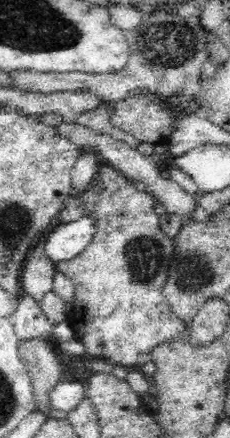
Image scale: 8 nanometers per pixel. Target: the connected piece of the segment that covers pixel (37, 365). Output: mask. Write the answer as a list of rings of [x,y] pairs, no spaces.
[[[47,338],[19,340],[19,352],[21,352],[21,360],[25,360],[27,372],[33,380],[35,412],[39,412],[47,420],[51,420],[51,414],[49,414],[53,410],[51,392],[63,374],[63,366],[55,358],[53,342],[49,344]]]

